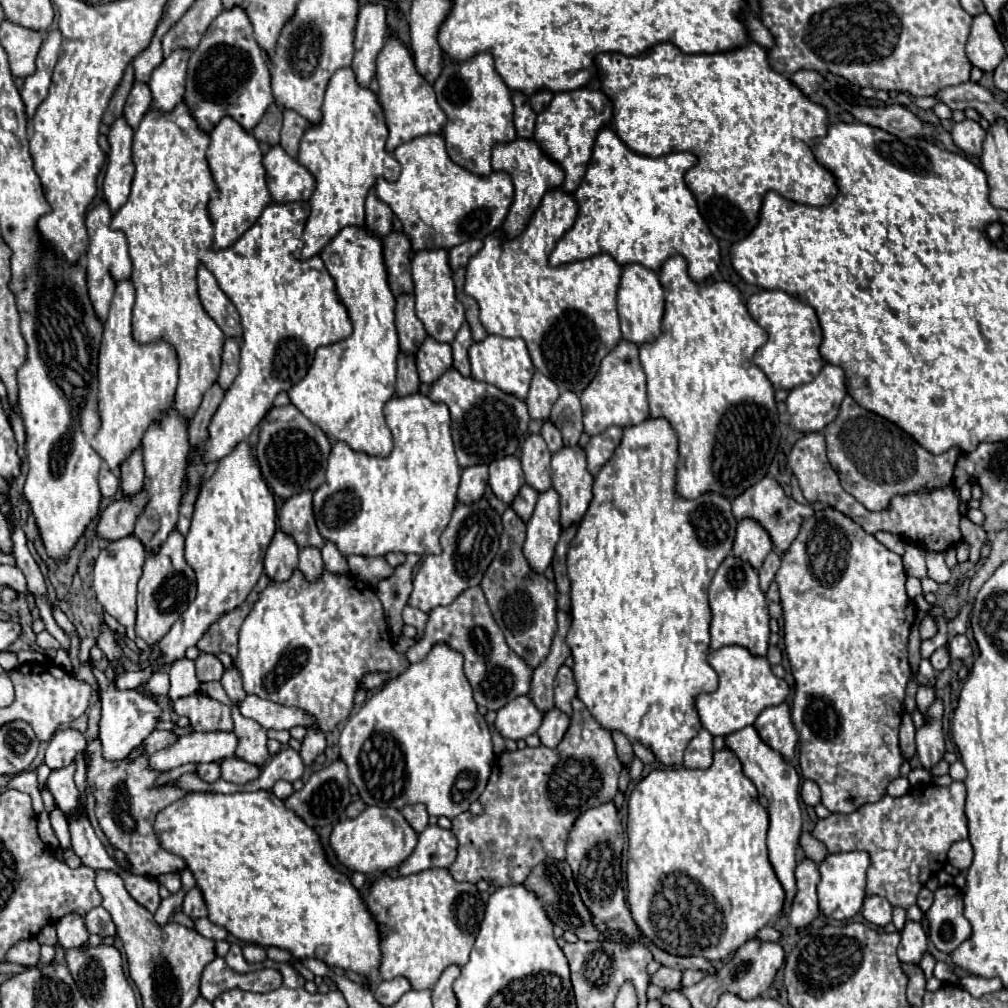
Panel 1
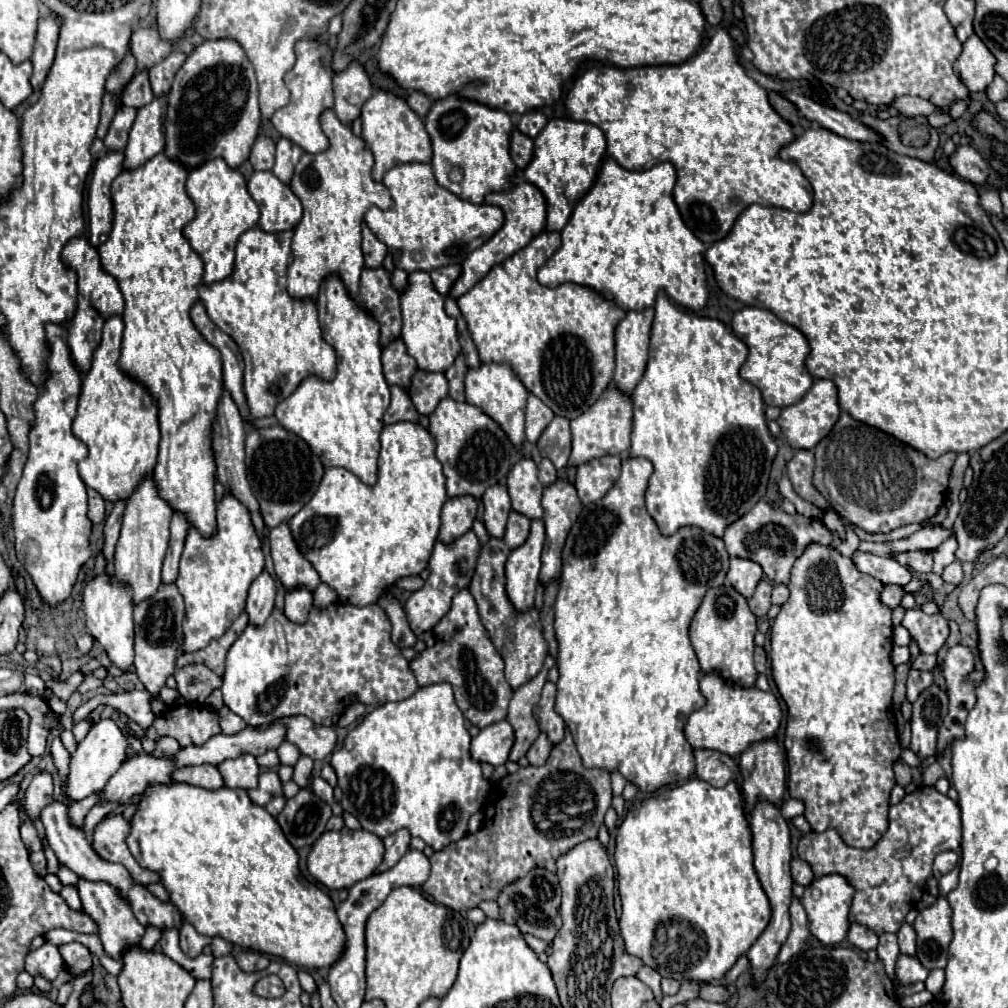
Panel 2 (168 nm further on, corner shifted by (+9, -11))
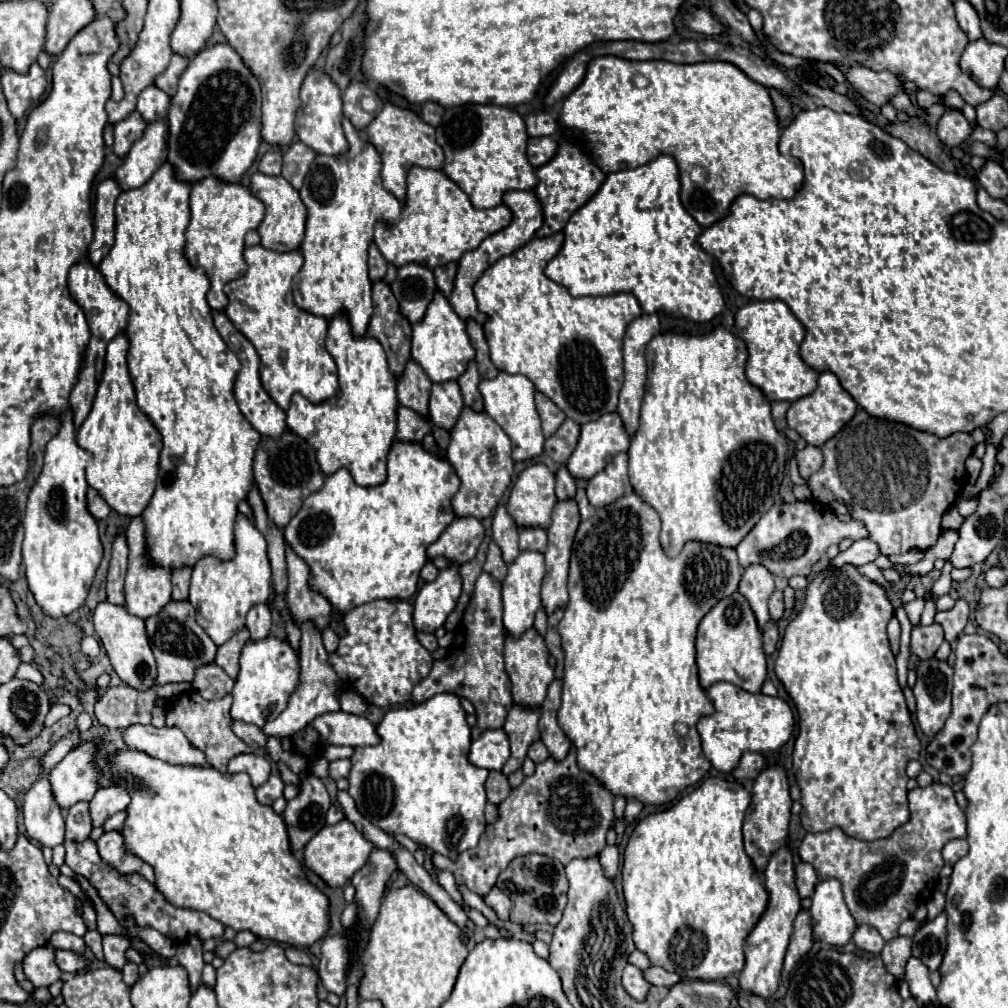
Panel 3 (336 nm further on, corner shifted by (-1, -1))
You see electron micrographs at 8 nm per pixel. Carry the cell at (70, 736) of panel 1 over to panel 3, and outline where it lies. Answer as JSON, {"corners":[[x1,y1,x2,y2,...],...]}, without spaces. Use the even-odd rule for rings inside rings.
{"corners":[[40,778,26,792,24,806,24,828,26,836,38,846,54,848,64,842,64,818,62,810,52,802,52,792,46,778]]}

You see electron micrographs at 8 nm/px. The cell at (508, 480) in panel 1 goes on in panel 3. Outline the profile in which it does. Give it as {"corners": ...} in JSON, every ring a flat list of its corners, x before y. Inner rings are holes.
{"corners":[[500,504,496,508,494,520,492,520,492,540,500,546,502,550,502,558,506,564,512,564,520,550,518,550,518,528,512,522,510,514,506,512,506,506]]}

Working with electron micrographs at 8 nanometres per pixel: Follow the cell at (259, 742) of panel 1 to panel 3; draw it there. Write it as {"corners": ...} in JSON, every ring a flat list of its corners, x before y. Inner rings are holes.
{"corners":[[238,754,236,758,232,758,228,762,228,772,236,774,236,772,246,772,252,780,252,786,258,788,262,786,268,776,270,776,270,760,266,756,256,756,256,754]]}

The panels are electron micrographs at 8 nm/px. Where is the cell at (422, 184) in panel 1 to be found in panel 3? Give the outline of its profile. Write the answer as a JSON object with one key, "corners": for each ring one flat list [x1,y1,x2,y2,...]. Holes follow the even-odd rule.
{"corners":[[412,168,408,172,408,194,402,216,396,224,376,224,374,242,386,262,396,268,416,262,430,270,448,262,458,262,464,252,476,250,484,238,500,232,512,220,508,206,500,204,488,210,476,210,460,186,456,186,442,170]]}

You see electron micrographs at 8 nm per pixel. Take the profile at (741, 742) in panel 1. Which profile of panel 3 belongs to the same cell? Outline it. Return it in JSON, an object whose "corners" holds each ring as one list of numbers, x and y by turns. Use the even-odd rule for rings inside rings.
{"corners":[[786,846,780,850,780,854,772,856,772,862,768,864,768,870,764,870,764,888,768,892,768,904,764,914,760,916,754,930,748,934,744,942,744,954,746,954,746,966,738,976,740,990,748,994,756,994,760,998,770,998,780,984,780,970,784,962,784,954,788,948,788,940,792,934,792,922,796,914,800,912,800,898,796,892,794,882,794,866,792,866,792,852]]}

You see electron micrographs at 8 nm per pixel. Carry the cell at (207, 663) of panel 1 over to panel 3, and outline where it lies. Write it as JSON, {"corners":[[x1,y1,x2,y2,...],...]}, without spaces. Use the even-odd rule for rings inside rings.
{"corners":[[216,664,200,666,192,682,192,688,206,700,224,698,226,694,232,692,232,686,234,686,234,680,228,678,228,674,224,674,224,670,220,670,220,666]]}

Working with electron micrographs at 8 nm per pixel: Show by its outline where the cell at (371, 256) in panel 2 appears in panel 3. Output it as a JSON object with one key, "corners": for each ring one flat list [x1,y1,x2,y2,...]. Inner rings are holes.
{"corners":[[372,244,370,246,370,250,368,250,368,268,370,268,370,280,372,282,378,282,378,280,382,280,384,278,384,274,386,274,386,260,382,258,382,254,378,252,378,248,376,248,376,244]]}

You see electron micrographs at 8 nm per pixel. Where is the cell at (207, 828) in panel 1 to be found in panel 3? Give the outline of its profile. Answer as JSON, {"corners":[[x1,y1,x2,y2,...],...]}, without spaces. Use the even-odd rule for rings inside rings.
{"corners":[[118,750,106,758,112,782,126,788,130,804,120,830,124,850,154,868,156,890,174,906,212,916,224,926,250,930,258,938,306,948,328,930,328,898,316,890,292,856,282,816,270,806,260,806,248,774,218,772,212,766,176,766,140,750]]}

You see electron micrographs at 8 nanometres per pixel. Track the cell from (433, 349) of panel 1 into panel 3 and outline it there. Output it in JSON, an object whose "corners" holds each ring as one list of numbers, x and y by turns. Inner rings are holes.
{"corners":[[444,382,440,386,432,386,430,394,430,420,436,428,452,430,456,420,460,418,464,408,462,394,456,382]]}

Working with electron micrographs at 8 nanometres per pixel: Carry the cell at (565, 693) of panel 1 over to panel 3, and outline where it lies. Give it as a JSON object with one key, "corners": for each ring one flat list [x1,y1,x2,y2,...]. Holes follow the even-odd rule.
{"corners":[[554,680,548,688,548,696,542,702,540,708,540,740,546,744,550,756,554,760,564,760,566,754,570,752,572,744,558,726,556,714,560,708,560,690,562,690,562,680]]}

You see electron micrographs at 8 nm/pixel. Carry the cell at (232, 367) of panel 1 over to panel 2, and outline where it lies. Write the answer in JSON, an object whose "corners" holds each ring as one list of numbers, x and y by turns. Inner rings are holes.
{"corners":[[224,388,222,390,222,398,218,402,218,410,216,410,216,418,212,424,212,452,214,452,214,462,216,462,216,472,218,472,218,480,224,484,224,488,228,488,234,496,238,496,238,500,242,500,242,504,246,504,250,508,254,526,262,538,262,516,258,512,258,502,250,490,248,478,246,478,246,466,244,466,244,438,246,438,246,426,244,420,240,416,240,410,232,398,232,394]]}

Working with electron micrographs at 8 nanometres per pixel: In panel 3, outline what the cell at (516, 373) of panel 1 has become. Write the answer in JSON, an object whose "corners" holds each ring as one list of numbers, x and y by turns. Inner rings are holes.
{"corners":[[500,372,494,380,482,380,480,392,484,398,486,414,510,436,512,440,512,460,524,462,540,456,544,452,544,434,540,430,540,418,534,406,534,384,522,374]]}

